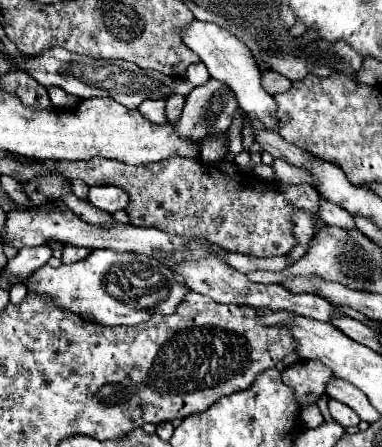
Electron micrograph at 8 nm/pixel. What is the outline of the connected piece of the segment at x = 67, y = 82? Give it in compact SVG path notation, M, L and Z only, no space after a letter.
M54 47L48 51L42 51L38 57L32 57L26 65L26 71L44 87L58 85L66 93L76 95L80 99L90 97L110 97L118 103L122 103L128 109L138 109L138 105L146 99L164 99L170 97L174 91L176 79L170 75L164 75L154 69L142 69L136 63L122 61L122 59L92 59L86 55L70 53L66 49Z

